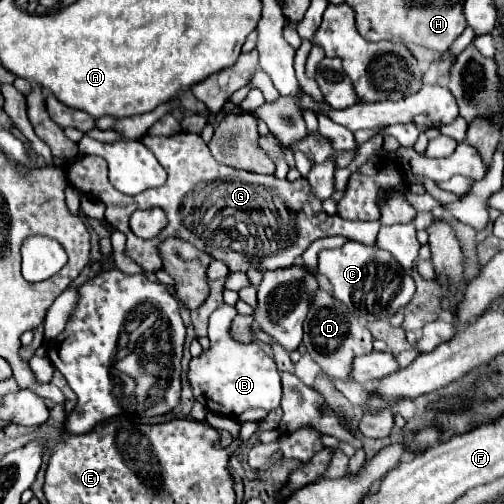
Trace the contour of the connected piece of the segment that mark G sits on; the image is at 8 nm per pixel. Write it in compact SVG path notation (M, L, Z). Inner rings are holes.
M177 132L173 136L149 136L143 138L163 168L167 170L167 182L159 188L127 196L115 190L107 180L107 162L101 156L81 156L77 162L65 164L67 182L81 194L89 194L105 202L105 220L127 236L125 254L137 262L145 272L161 268L157 256L157 238L143 240L129 228L129 216L135 210L161 208L167 214L167 226L159 238L179 236L195 244L199 250L223 260L231 272L247 272L251 266L265 272L283 266L291 266L317 238L345 236L367 246L375 246L381 222L347 222L339 216L323 212L319 200L309 200L307 180L277 180L275 176L263 176L255 172L235 170L215 162L207 144L199 134Z

